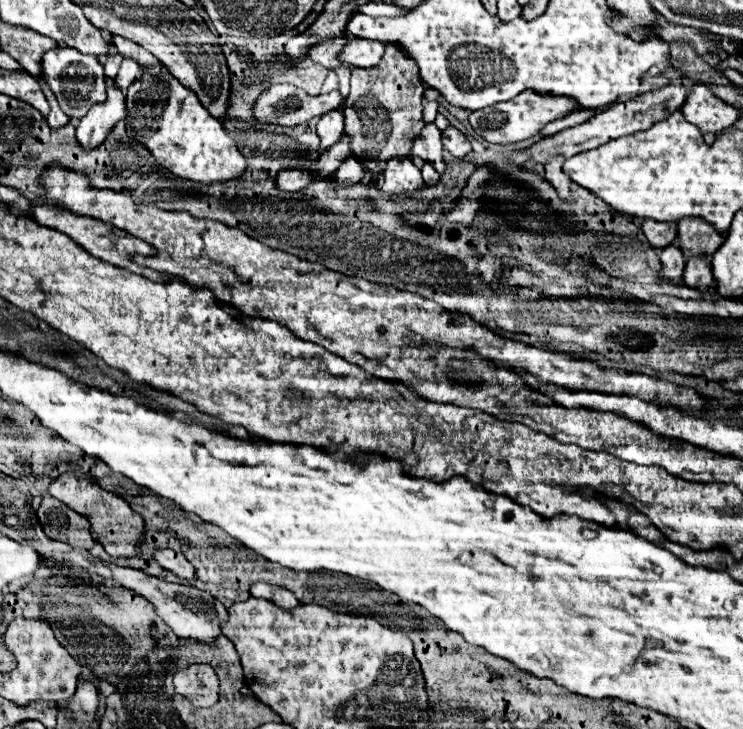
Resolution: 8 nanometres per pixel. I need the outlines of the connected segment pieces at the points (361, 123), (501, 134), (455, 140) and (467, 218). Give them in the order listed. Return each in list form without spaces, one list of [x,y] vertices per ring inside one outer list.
[[[387,44],[383,58],[375,68],[353,68],[351,76],[351,92],[345,98],[345,134],[351,138],[351,156],[357,160],[405,160],[411,158],[413,140],[423,130],[425,122],[421,118],[421,98],[423,98],[423,84],[417,78],[417,66],[413,60],[405,60],[397,44]]]
[[[521,92],[519,96],[515,96],[509,102],[499,102],[499,104],[493,104],[489,108],[481,108],[481,110],[471,112],[469,114],[469,124],[475,130],[475,134],[479,138],[487,140],[487,142],[493,142],[493,144],[513,144],[513,142],[537,136],[539,130],[545,124],[549,124],[549,122],[553,122],[553,120],[557,120],[561,116],[571,114],[575,108],[577,108],[575,100],[569,100],[569,98],[537,96],[533,92]]]
[[[449,126],[443,132],[443,146],[455,156],[455,158],[465,158],[471,152],[471,142],[461,134],[457,128]]]
[[[461,198],[459,204],[455,206],[455,210],[447,212],[447,220],[469,224],[469,222],[473,222],[477,210],[479,210],[479,202],[477,200],[465,200],[465,198]]]

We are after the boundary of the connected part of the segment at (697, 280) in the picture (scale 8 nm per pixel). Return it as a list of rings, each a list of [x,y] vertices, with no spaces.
[[[693,256],[693,260],[687,260],[683,272],[683,284],[687,288],[695,288],[705,294],[711,288],[711,280],[711,262],[707,256]]]

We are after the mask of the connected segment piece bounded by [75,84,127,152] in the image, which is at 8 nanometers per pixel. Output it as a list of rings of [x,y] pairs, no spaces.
[[[111,84],[107,88],[105,104],[93,106],[89,110],[89,116],[79,120],[75,138],[77,138],[77,142],[81,144],[83,150],[87,150],[87,152],[95,150],[97,146],[101,146],[105,142],[105,138],[115,128],[115,124],[119,120],[123,120],[125,116],[127,116],[125,96],[121,94],[121,90],[115,84]]]

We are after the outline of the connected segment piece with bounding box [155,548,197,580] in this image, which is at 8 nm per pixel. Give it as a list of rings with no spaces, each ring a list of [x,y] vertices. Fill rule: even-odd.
[[[163,548],[163,550],[157,550],[155,552],[155,560],[169,572],[173,572],[177,578],[181,580],[195,580],[195,568],[189,564],[189,560],[181,554],[181,552],[175,552],[175,550],[169,550],[169,548]]]

